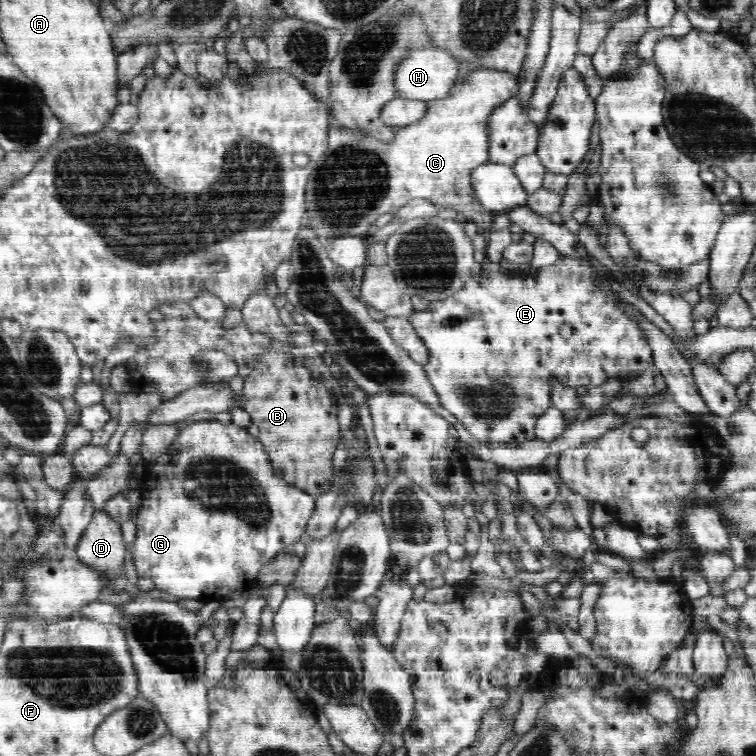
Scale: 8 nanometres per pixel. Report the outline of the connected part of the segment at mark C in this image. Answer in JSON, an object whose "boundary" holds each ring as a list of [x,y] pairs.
{"boundary":[[[474,68],[451,88],[451,93],[446,98],[429,100],[428,112],[424,118],[400,128],[398,134],[390,140],[392,144],[376,142],[376,139],[367,136],[356,137],[352,130],[340,128],[339,124],[329,118],[328,146],[308,178],[306,188],[305,216],[312,222],[310,230],[314,230],[319,242],[324,242],[324,238],[332,234],[367,239],[380,215],[394,213],[394,210],[402,209],[408,200],[414,198],[428,198],[439,210],[452,209],[464,222],[476,222],[486,231],[492,231],[494,213],[484,211],[482,204],[475,199],[470,172],[476,166],[490,162],[487,116],[496,105],[515,96],[519,87],[517,84],[515,74]]]}

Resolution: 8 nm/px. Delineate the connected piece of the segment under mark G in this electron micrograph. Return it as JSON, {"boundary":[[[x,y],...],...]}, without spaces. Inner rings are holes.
{"boundary":[[[217,420],[196,421],[186,428],[180,429],[172,444],[159,455],[156,455],[154,460],[151,460],[144,477],[144,485],[139,488],[139,492],[141,493],[142,505],[136,514],[137,531],[132,548],[137,575],[139,578],[150,578],[158,590],[164,590],[164,592],[168,592],[168,594],[172,594],[179,599],[199,599],[204,605],[212,602],[212,600],[222,601],[233,592],[250,592],[256,585],[260,570],[270,560],[274,560],[282,550],[286,549],[286,546],[298,542],[300,536],[306,532],[308,520],[315,509],[316,499],[306,491],[300,491],[288,484],[280,474],[274,472],[273,464],[268,460],[263,444],[257,436],[252,438],[252,433],[248,432],[246,427],[234,426],[232,422],[226,426],[226,424]]]}

